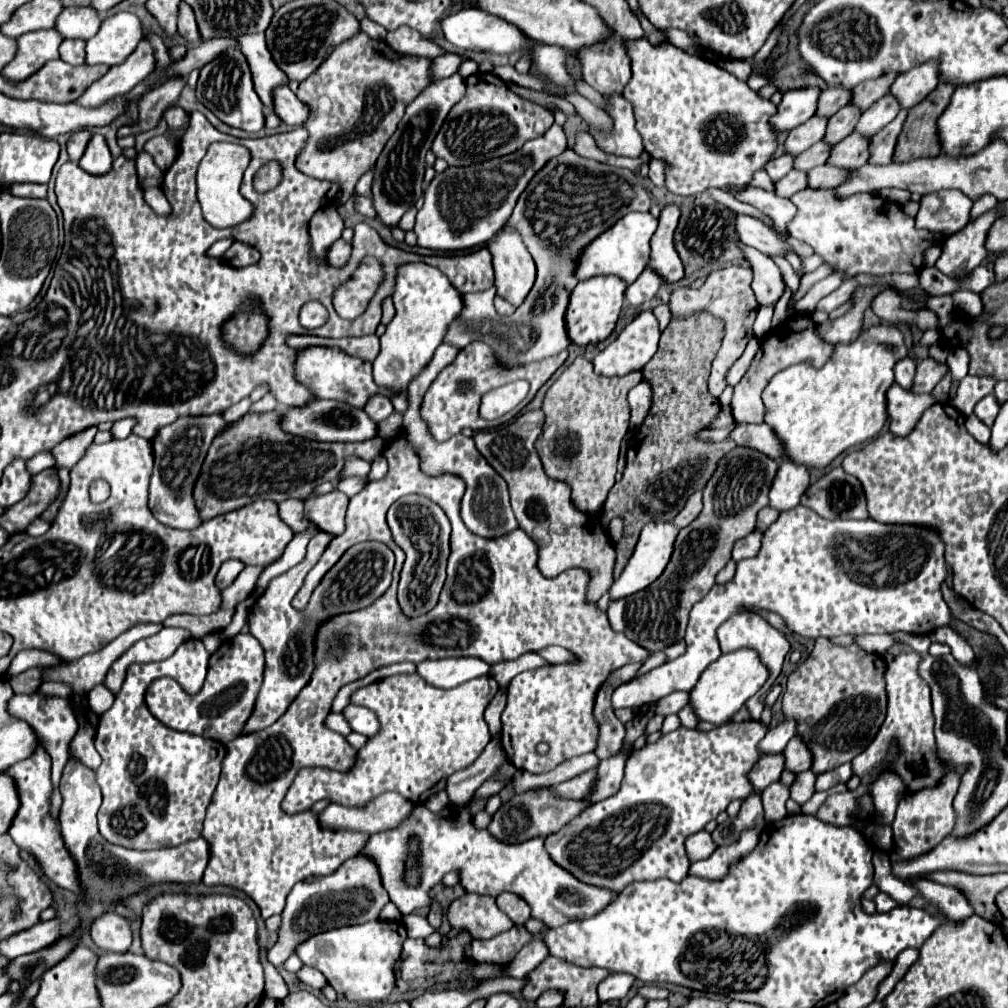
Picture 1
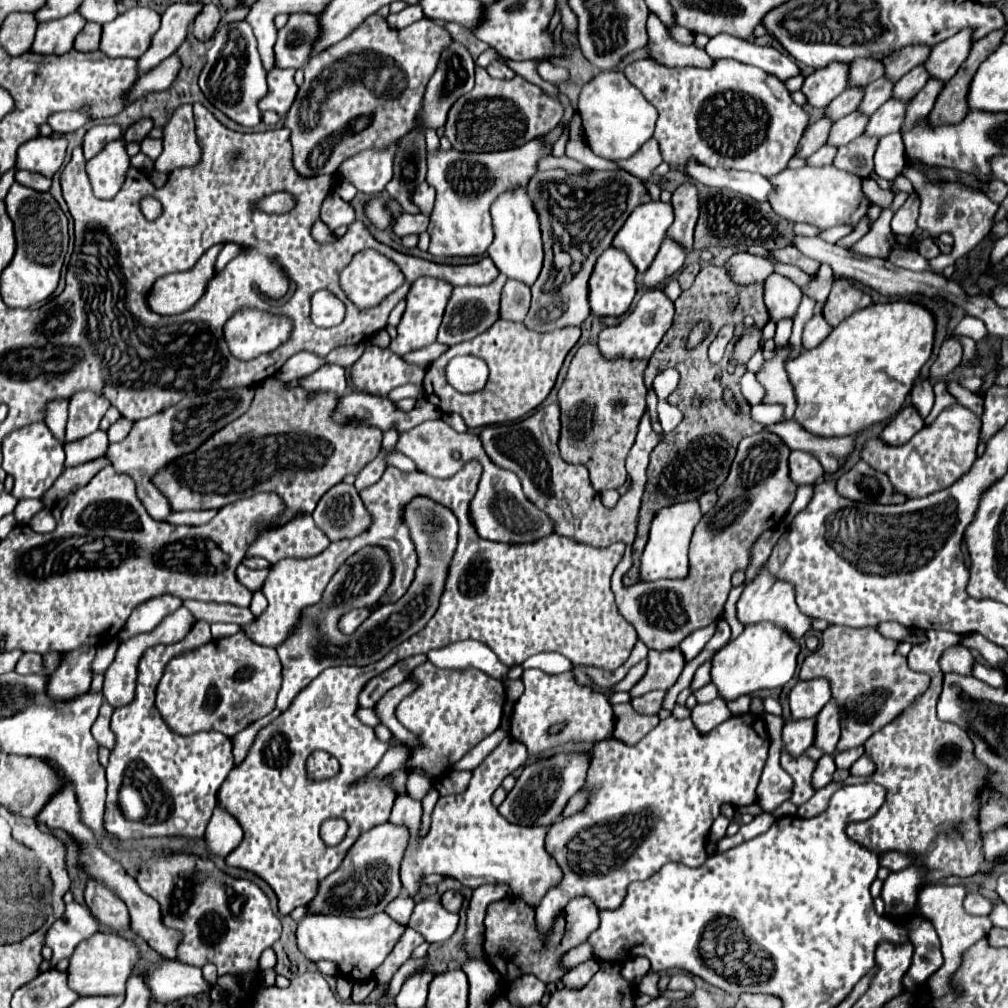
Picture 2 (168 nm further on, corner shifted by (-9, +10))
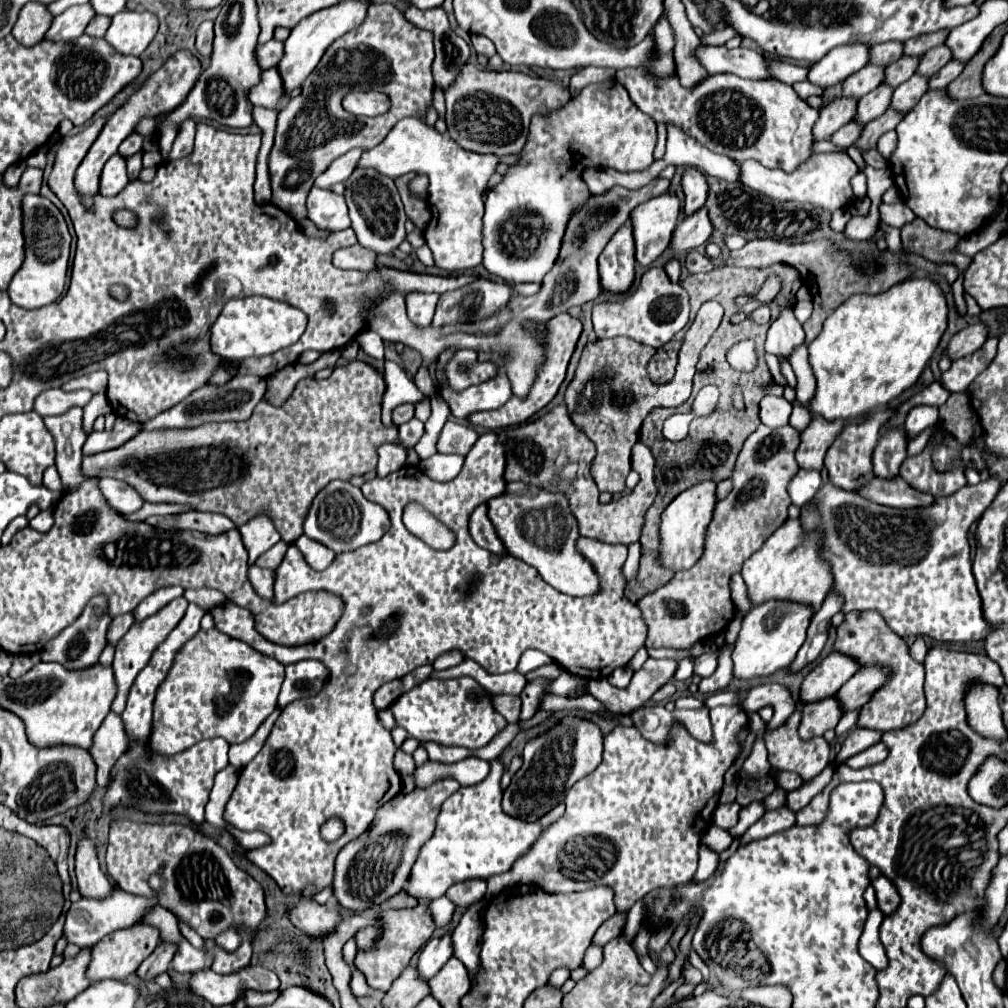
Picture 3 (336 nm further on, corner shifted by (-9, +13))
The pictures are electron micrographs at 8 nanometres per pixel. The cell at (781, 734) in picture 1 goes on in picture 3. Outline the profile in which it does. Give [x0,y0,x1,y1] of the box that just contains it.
[799,653,859,703]

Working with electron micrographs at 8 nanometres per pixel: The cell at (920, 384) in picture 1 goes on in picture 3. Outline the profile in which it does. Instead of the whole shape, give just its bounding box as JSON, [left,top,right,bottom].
[947,325,987,361]

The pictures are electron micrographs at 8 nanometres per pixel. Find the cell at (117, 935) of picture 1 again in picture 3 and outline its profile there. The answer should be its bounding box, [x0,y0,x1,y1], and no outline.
[75,839,113,899]

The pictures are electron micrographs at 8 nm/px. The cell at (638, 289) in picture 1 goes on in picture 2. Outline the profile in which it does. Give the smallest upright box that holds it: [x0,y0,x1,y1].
[643,238,687,286]

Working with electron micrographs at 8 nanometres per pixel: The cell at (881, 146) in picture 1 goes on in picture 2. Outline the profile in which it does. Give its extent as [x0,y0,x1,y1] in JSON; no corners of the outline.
[903,78,943,130]

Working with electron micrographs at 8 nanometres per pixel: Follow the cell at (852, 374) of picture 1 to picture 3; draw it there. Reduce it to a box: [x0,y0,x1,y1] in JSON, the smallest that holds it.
[809,279,947,421]

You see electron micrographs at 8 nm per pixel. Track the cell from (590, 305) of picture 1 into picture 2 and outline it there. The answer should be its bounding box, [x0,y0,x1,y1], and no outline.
[589,246,637,316]

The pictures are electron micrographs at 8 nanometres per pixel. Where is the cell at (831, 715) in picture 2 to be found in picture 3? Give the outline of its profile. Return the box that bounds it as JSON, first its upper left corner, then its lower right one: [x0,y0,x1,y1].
[835,667,889,713]

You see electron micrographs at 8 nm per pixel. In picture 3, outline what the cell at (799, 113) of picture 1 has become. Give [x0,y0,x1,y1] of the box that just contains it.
[809,45,869,89]

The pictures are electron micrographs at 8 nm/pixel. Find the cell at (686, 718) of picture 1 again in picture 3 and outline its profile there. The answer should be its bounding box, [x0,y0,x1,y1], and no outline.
[698,647,733,695]

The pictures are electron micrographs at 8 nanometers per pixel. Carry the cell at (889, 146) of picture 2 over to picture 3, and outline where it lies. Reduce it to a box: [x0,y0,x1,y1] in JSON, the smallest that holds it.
[877,130,897,165]

